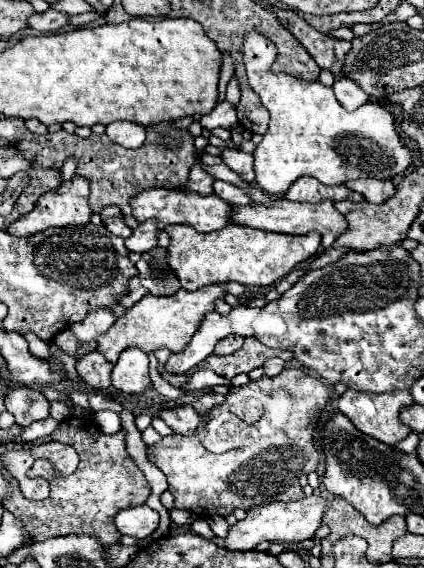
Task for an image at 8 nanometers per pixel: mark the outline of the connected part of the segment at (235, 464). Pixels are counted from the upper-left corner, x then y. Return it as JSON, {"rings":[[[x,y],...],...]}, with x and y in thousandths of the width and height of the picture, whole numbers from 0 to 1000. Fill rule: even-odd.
{"rings":[[[667,648],[663,658],[653,658],[649,665],[634,665],[634,662],[620,662],[611,669],[597,669],[587,673],[583,680],[559,680],[559,683],[545,683],[531,708],[507,715],[498,725],[488,725],[483,732],[483,743],[474,743],[474,750],[460,757],[460,764],[450,768],[427,768],[427,764],[408,764],[408,768],[389,768],[375,782],[361,782],[351,789],[351,810],[380,827],[389,831],[394,838],[394,849],[399,849],[399,866],[408,870],[413,877],[413,894],[432,894],[432,898],[446,898],[469,905],[469,912],[483,914],[486,908],[495,910],[505,905],[521,905],[521,908],[535,908],[535,905],[550,905],[550,898],[559,894],[573,894],[573,898],[587,898],[592,891],[611,891],[611,887],[634,887],[644,880],[700,880],[715,873],[715,866],[691,866],[691,842],[700,842],[710,835],[710,824],[715,824],[715,835],[729,835],[729,831],[743,831],[748,820],[752,820],[752,799],[743,792],[743,778],[738,778],[738,761],[748,754],[748,739],[757,736],[757,725],[767,722],[767,715],[785,704],[785,687],[748,662],[719,662],[719,651],[715,648]]]}

